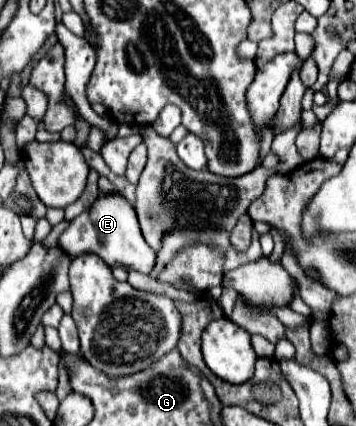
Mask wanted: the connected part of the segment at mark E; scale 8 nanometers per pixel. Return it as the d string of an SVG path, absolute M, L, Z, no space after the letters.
M100 195L90 209L70 221L70 227L60 235L58 245L72 257L94 253L108 267L124 267L134 269L138 273L148 275L156 263L156 251L150 251L150 245L142 239L142 231L138 231L138 219L134 209L122 195Z

